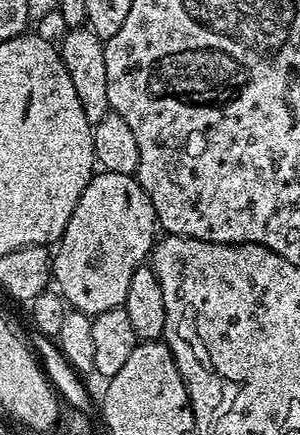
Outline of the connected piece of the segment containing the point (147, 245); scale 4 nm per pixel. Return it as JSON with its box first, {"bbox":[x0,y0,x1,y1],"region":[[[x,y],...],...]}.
{"bbox":[52,172,159,315],"region":[[[95,172],[84,187],[72,211],[72,219],[68,219],[68,227],[62,232],[52,253],[52,281],[57,292],[62,294],[63,301],[71,310],[87,315],[125,306],[128,279],[132,279],[139,265],[149,258],[156,244],[154,232],[159,232],[159,229],[158,216],[148,195],[140,187],[137,176]]]}

